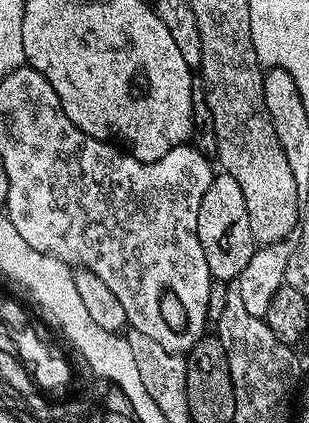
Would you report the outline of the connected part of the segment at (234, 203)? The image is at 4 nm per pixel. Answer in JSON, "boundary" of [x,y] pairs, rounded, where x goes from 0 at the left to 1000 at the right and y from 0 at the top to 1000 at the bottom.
{"boundary":[[[728,407],[696,409],[686,435],[673,435],[673,454],[660,454],[641,513],[641,556],[647,586],[660,586],[660,615],[673,615],[683,660],[735,671],[767,662],[803,615],[816,615],[828,574],[816,558],[816,530],[803,530],[803,489],[790,482],[777,435],[764,435],[764,426]]]}

